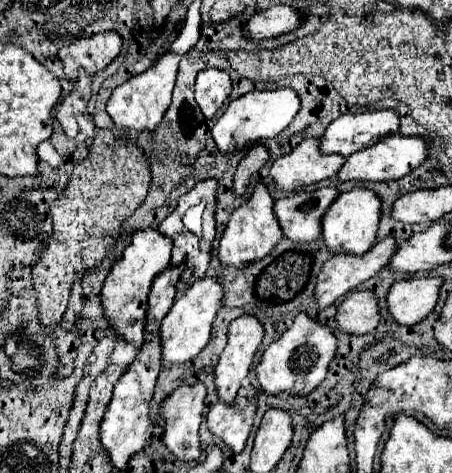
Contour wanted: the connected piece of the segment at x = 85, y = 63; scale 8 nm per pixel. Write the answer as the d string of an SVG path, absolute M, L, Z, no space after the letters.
M98 32L88 38L80 38L78 42L64 46L58 50L58 60L64 66L64 74L68 80L76 80L78 68L84 68L90 76L108 66L120 52L122 40L118 32Z

